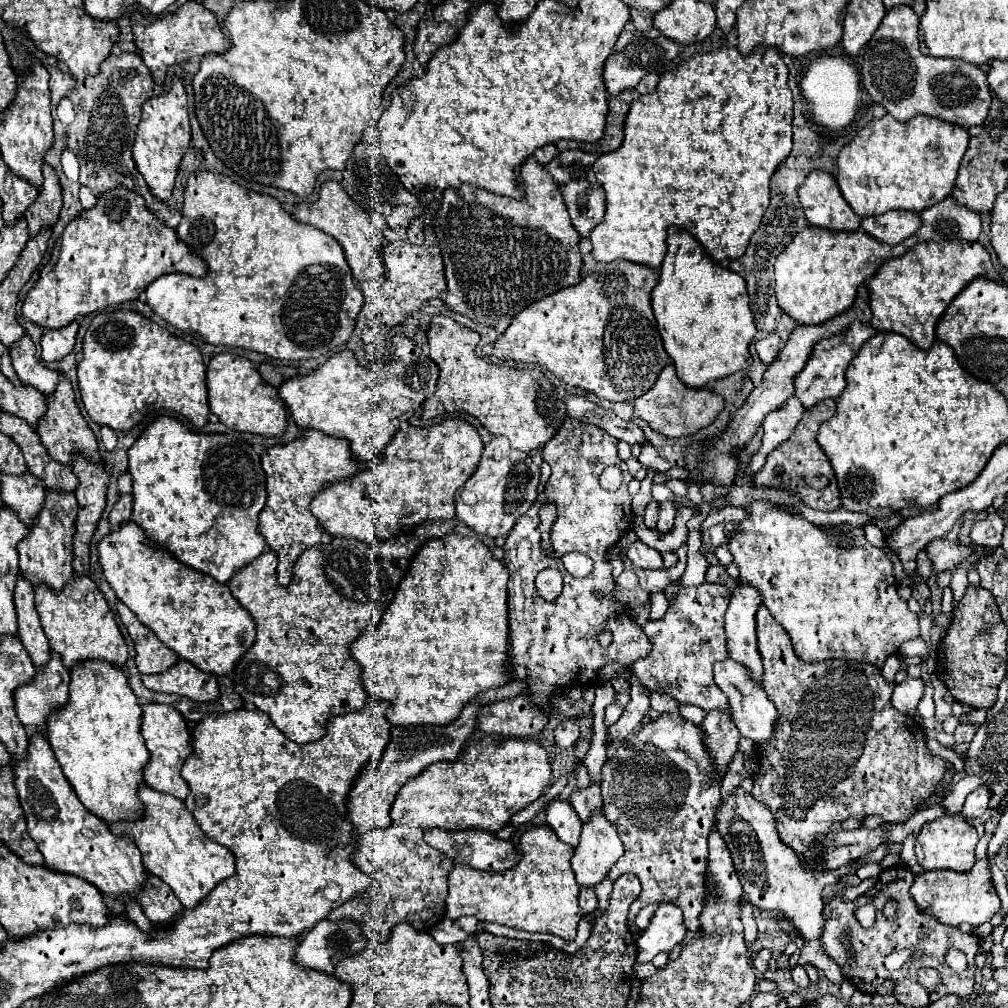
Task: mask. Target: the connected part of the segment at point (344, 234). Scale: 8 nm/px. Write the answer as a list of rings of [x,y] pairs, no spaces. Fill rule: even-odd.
[[[337,181],[323,183],[317,201],[295,205],[295,219],[309,223],[309,225],[325,231],[327,235],[331,235],[339,241],[339,245],[345,251],[345,259],[349,261],[349,267],[353,277],[357,280],[359,289],[361,289],[361,281],[383,275],[382,249],[383,241],[385,241],[385,237],[383,237],[385,225],[379,223],[379,229],[375,225],[371,225],[369,215],[345,193],[345,189]],[[331,227],[333,227],[333,233],[331,233]]]

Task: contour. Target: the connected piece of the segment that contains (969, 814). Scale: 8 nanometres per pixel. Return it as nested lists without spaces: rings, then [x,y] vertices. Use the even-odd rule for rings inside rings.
[[[981,785],[981,787],[977,787],[973,793],[967,795],[965,805],[963,805],[963,809],[961,809],[959,815],[965,817],[965,819],[977,819],[977,817],[981,817],[981,815],[985,813],[985,809],[987,809],[989,797],[991,797],[991,789],[989,789],[989,785]]]

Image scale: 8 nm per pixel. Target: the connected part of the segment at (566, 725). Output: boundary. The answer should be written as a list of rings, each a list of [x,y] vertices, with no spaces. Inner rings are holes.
[[[563,719],[555,727],[555,743],[559,749],[571,749],[579,739],[579,727],[573,719]]]

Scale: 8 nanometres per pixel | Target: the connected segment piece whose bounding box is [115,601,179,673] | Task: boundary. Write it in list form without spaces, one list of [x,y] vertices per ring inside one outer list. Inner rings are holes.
[[[117,601],[115,609],[135,643],[135,665],[141,673],[161,673],[179,661],[179,655],[163,645],[159,637],[147,629],[127,605],[123,605],[123,601]]]

